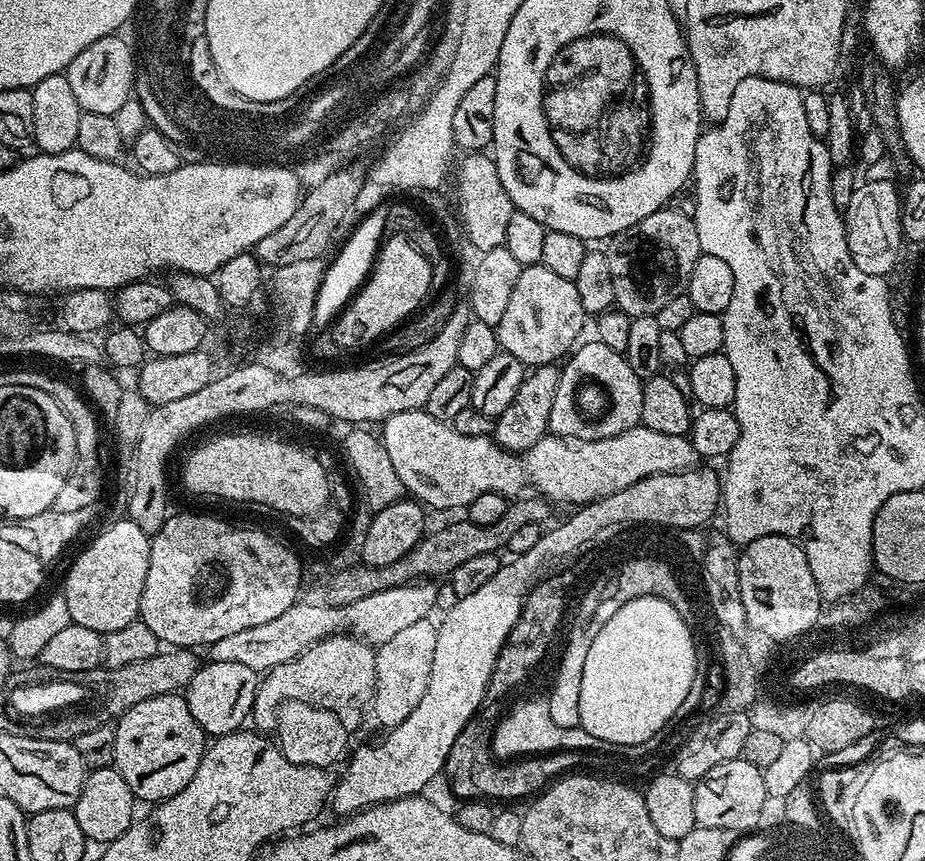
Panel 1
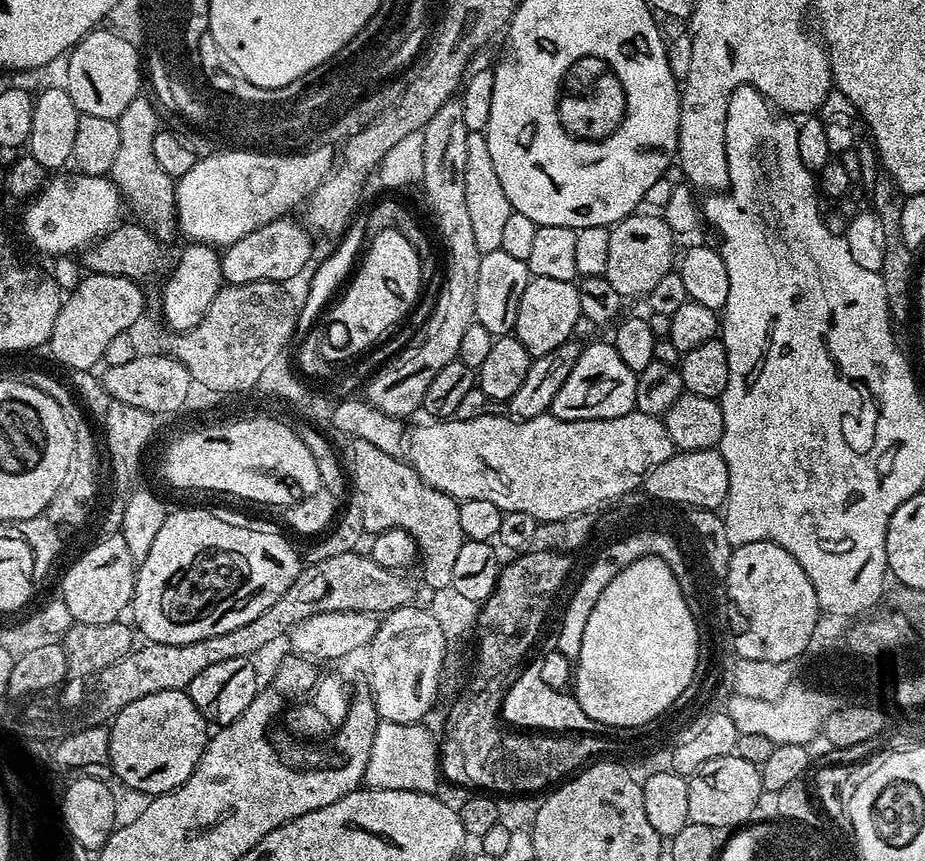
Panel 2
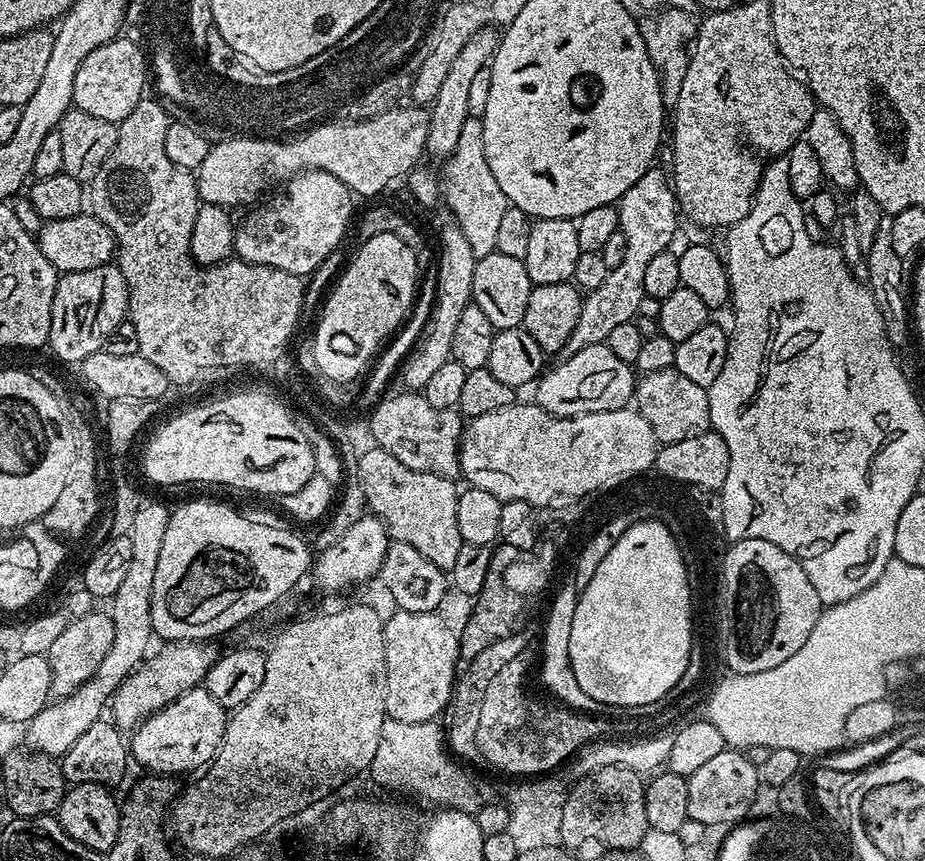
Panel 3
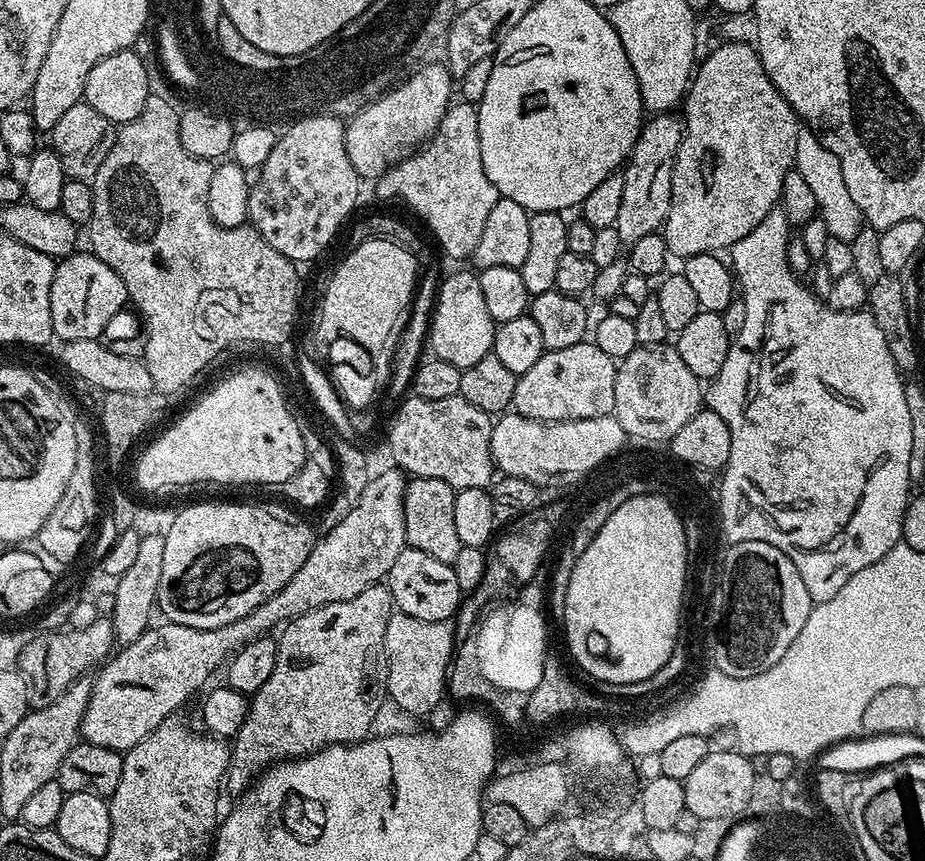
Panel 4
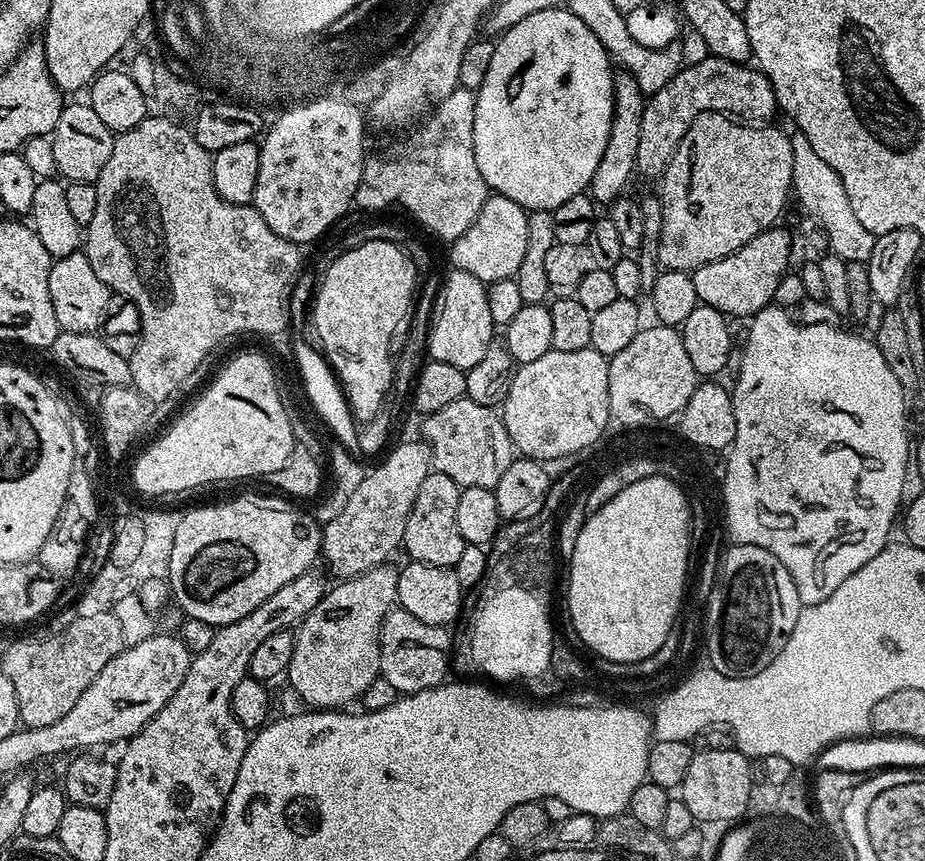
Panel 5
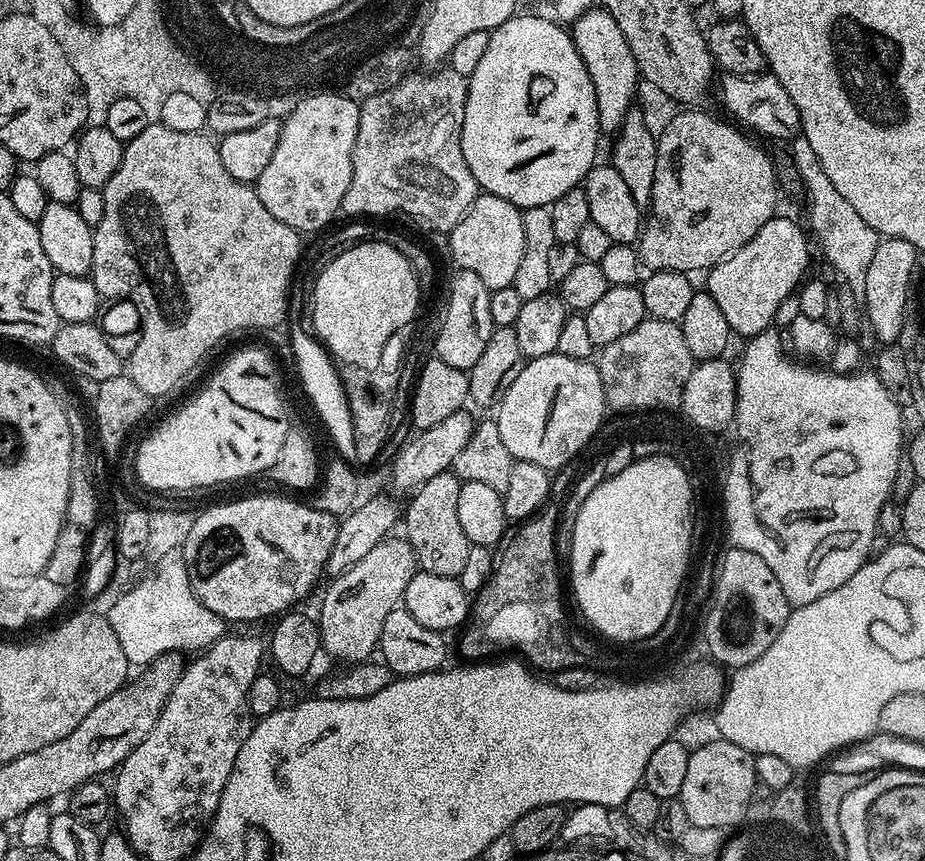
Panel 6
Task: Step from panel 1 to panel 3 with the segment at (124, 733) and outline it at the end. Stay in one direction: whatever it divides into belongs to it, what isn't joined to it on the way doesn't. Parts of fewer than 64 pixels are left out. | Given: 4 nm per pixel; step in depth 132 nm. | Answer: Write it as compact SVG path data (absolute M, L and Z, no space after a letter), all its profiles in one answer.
M203 686L186 690L174 702L170 702L162 710L158 710L150 718L146 718L134 729L130 736L130 756L142 767L148 768L152 774L177 774L176 772L192 772L211 765L216 751L224 742L224 731L228 725L229 713L220 705L218 698L210 694Z

